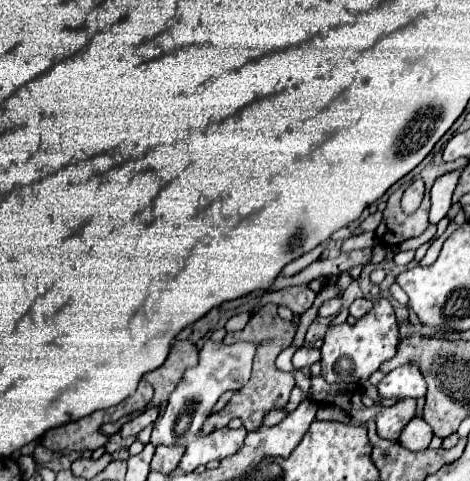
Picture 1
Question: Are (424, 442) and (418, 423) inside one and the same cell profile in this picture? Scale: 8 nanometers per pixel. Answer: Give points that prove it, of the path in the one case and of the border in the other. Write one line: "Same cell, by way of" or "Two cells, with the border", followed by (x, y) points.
Same cell, by way of (420, 433)

